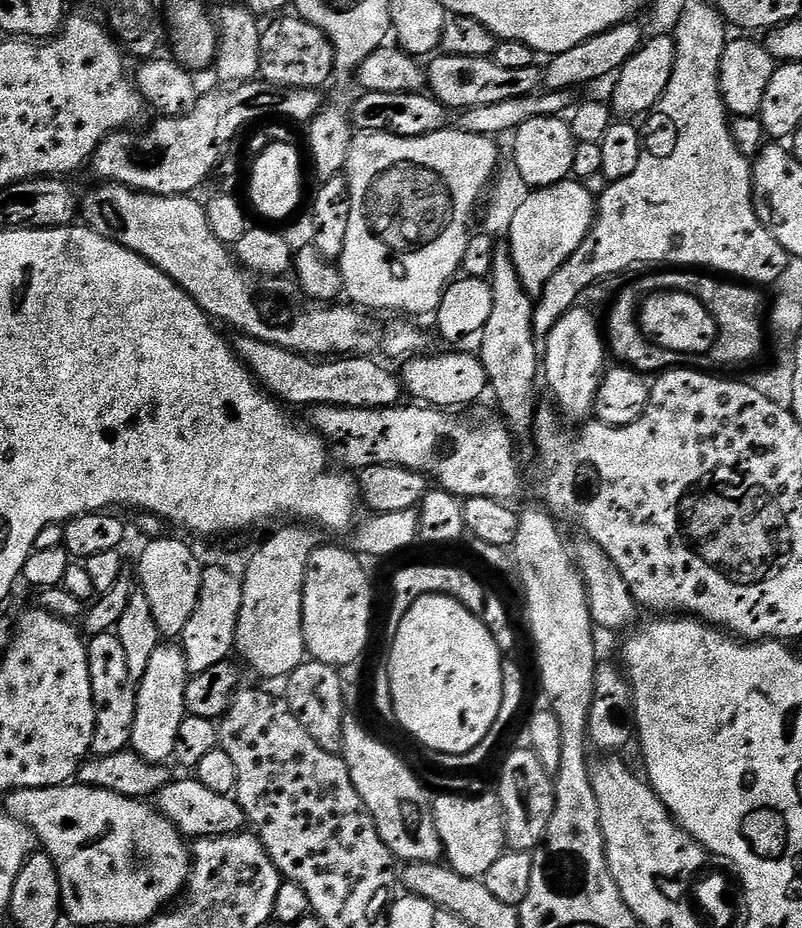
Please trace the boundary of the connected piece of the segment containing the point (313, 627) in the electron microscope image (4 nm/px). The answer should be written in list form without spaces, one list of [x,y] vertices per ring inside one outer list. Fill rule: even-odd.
[[[321,546],[310,554],[308,569],[304,575],[302,602],[302,626],[304,627],[304,646],[307,655],[313,660],[341,666],[352,664],[368,648],[368,631],[372,628],[372,584],[368,581],[365,561],[355,551],[344,548]]]

